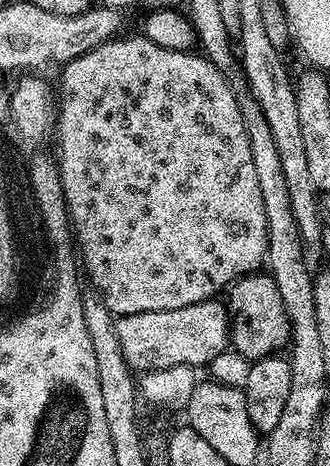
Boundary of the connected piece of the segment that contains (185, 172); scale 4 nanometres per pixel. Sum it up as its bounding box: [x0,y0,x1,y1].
[54,36,268,316]

